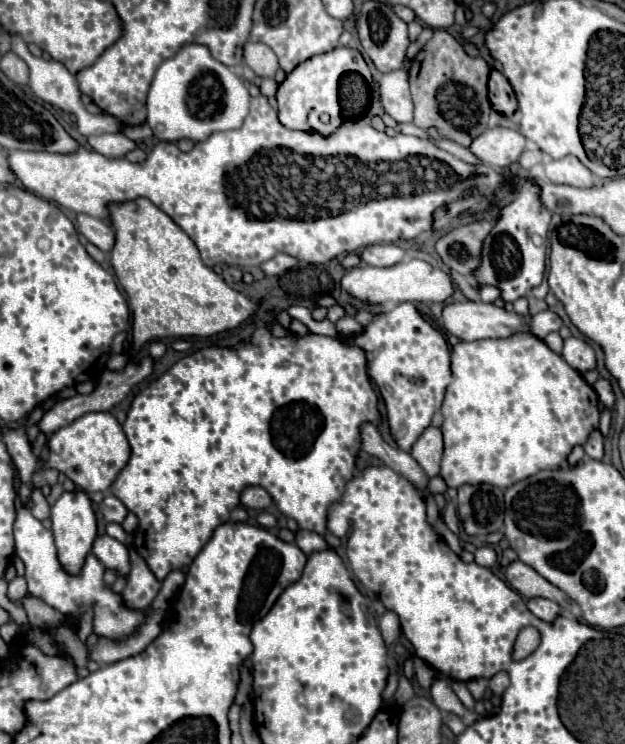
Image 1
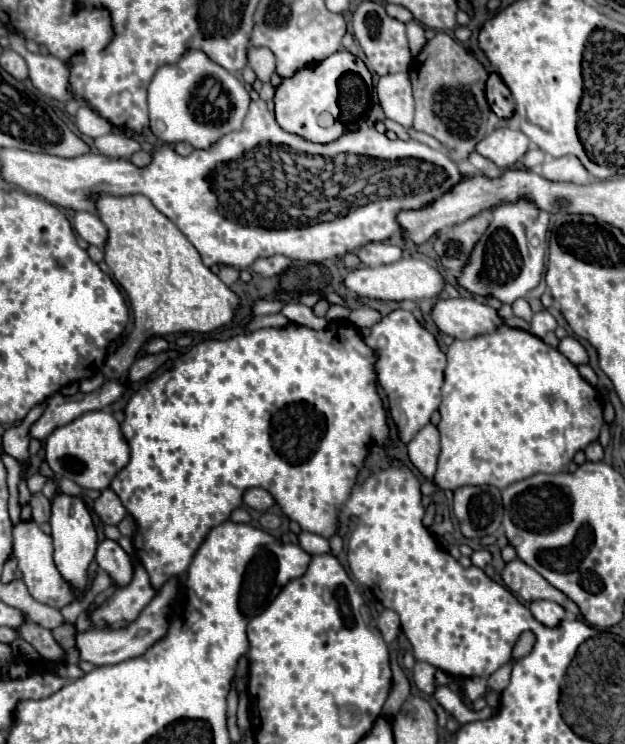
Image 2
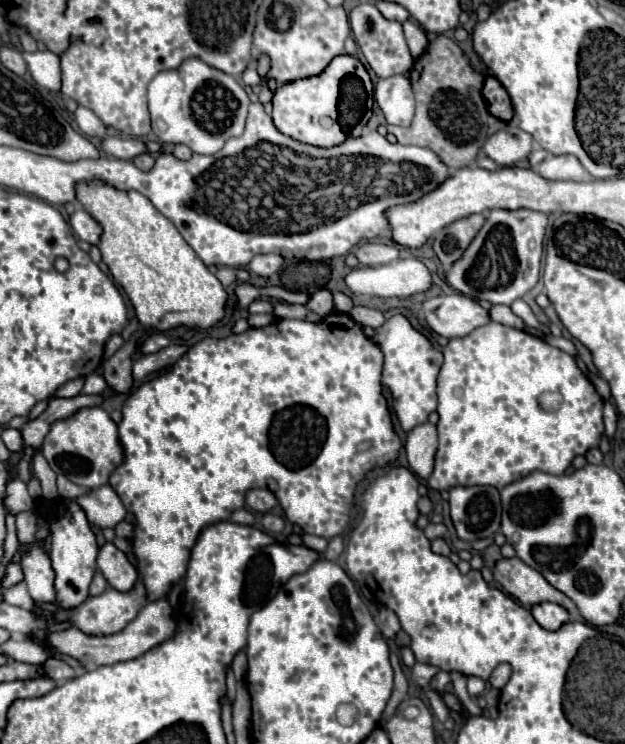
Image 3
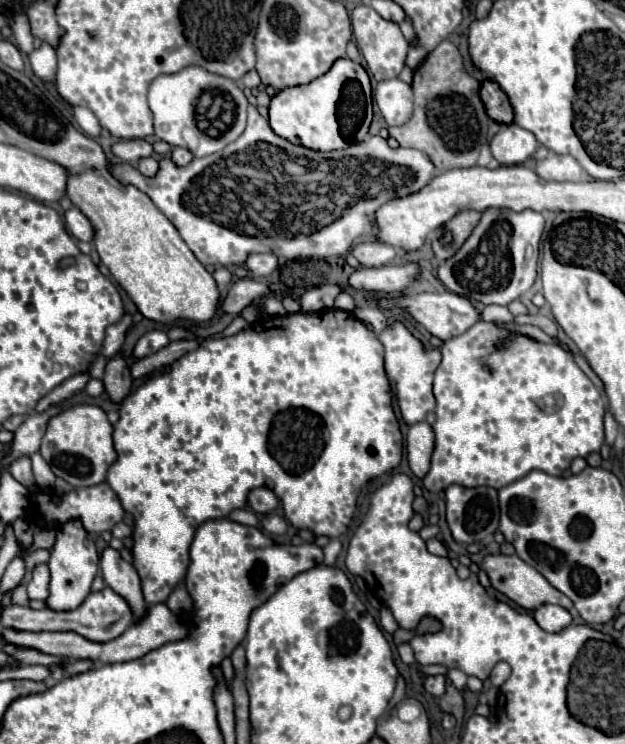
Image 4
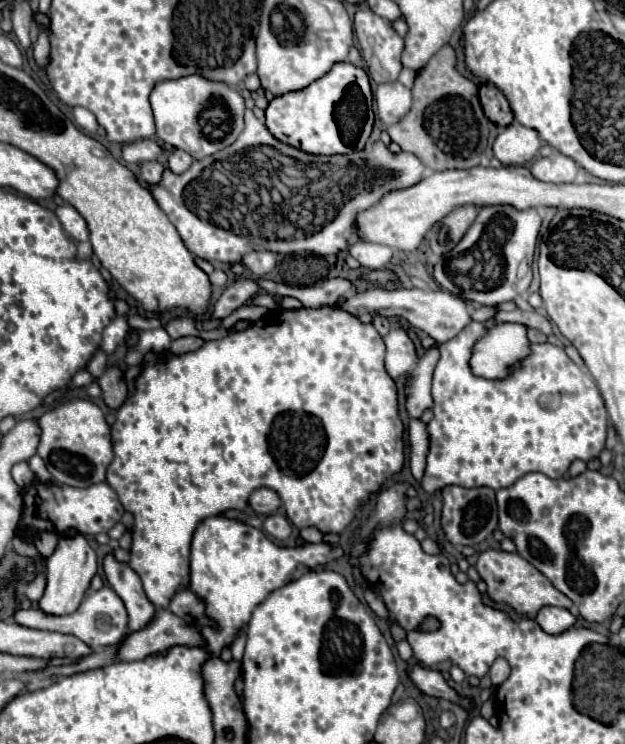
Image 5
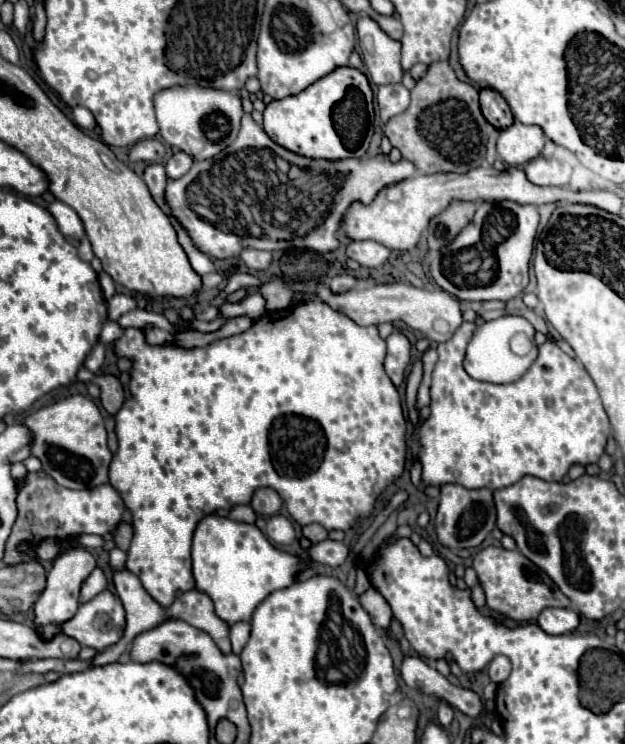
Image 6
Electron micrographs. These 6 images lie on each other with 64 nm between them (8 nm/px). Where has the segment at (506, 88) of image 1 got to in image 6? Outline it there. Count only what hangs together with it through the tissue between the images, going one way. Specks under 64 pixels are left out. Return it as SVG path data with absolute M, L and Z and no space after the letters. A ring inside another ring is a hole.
M484 88L480 92L480 108L482 108L484 118L498 130L504 130L514 122L506 100L496 90Z

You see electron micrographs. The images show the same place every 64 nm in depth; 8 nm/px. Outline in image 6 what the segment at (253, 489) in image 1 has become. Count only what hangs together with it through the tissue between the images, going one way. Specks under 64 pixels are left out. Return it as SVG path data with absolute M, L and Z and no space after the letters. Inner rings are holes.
M260 488L260 490L254 494L250 506L252 506L254 512L260 514L260 516L274 516L274 514L278 514L278 510L282 508L282 498L280 498L278 492L272 490L272 488Z

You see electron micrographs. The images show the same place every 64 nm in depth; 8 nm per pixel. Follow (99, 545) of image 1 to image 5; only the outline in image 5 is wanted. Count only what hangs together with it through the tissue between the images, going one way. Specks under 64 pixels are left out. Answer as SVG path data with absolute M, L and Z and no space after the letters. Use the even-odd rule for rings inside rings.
M108 554L104 560L104 572L106 572L106 578L108 578L112 590L122 598L122 602L128 610L126 636L148 626L154 620L156 606L144 594L142 582L136 576L136 572L132 572L132 568L128 564L116 562L112 554Z

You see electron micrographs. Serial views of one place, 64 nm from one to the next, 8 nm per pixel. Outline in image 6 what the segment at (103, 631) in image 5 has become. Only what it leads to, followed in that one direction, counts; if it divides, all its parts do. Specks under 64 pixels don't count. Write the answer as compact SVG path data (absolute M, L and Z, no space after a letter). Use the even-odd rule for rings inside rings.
M104 590L88 604L80 604L74 618L62 626L62 632L76 638L82 646L104 650L122 638L124 626L126 614L120 598Z

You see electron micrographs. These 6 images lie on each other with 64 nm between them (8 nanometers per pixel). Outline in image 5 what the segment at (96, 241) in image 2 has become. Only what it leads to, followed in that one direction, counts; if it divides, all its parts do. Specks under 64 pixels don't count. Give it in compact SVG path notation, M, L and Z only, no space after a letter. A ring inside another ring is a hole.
M64 204L64 206L58 206L56 210L56 216L62 224L62 230L78 240L78 242L86 242L88 240L88 228L86 228L86 220L76 212L76 208L72 208L70 204Z

